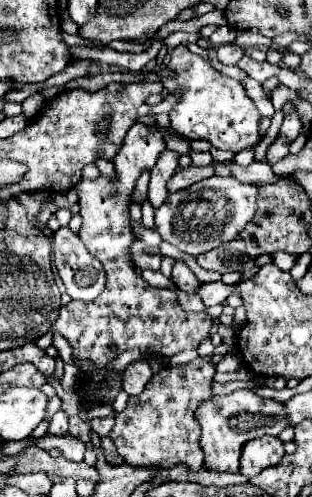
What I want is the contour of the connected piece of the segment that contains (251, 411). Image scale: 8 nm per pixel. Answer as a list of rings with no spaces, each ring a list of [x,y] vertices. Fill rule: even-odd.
[[[235,390],[231,394],[213,394],[209,400],[201,402],[195,410],[195,420],[201,426],[201,448],[205,452],[207,468],[219,472],[239,472],[241,448],[265,434],[279,436],[287,424],[283,424],[283,404],[271,398],[261,398],[253,390]]]

